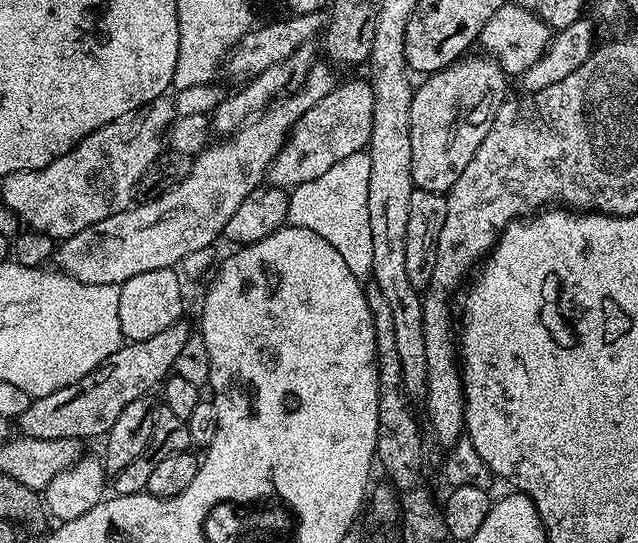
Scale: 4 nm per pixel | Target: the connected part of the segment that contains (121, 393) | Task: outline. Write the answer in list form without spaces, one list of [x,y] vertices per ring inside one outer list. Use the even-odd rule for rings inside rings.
[[[181,318],[152,338],[123,343],[96,370],[72,386],[33,397],[28,408],[16,419],[17,431],[28,438],[88,440],[103,437],[120,418],[125,406],[149,395],[156,384],[161,385],[169,377],[176,358],[191,338],[190,326]]]

